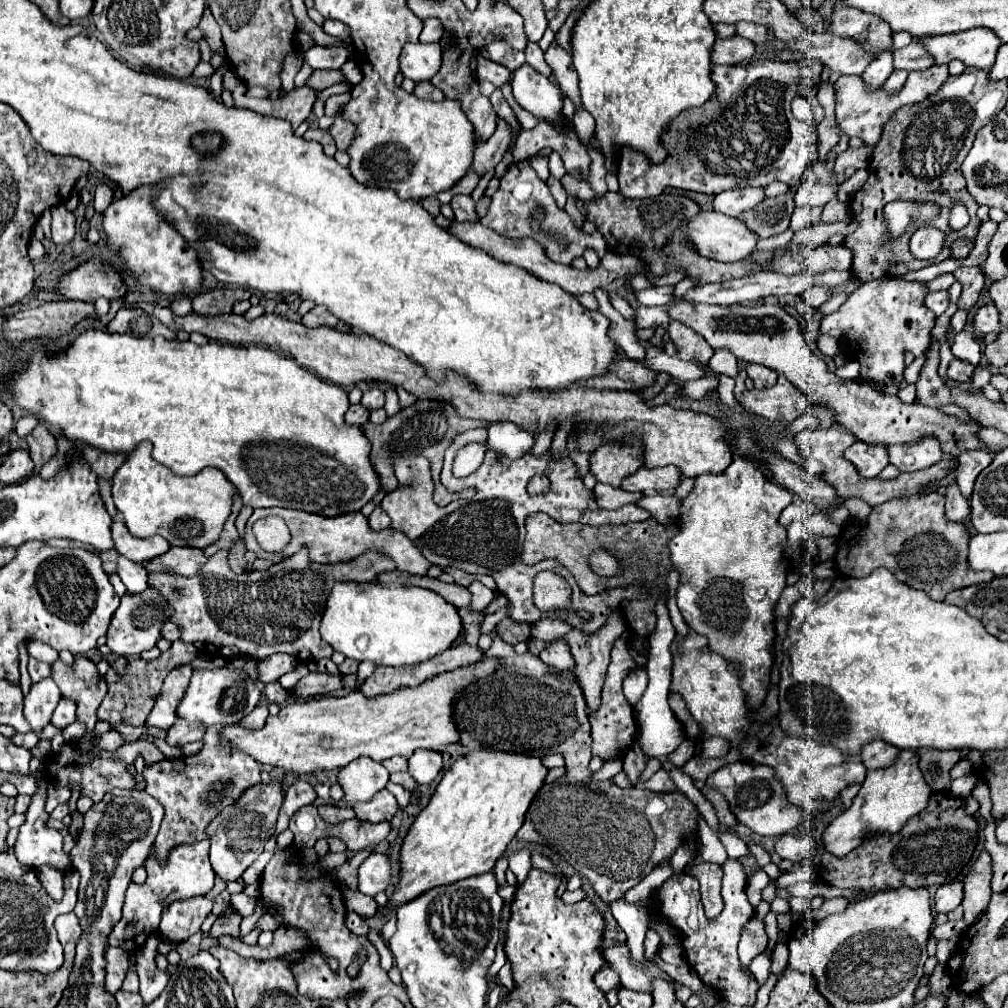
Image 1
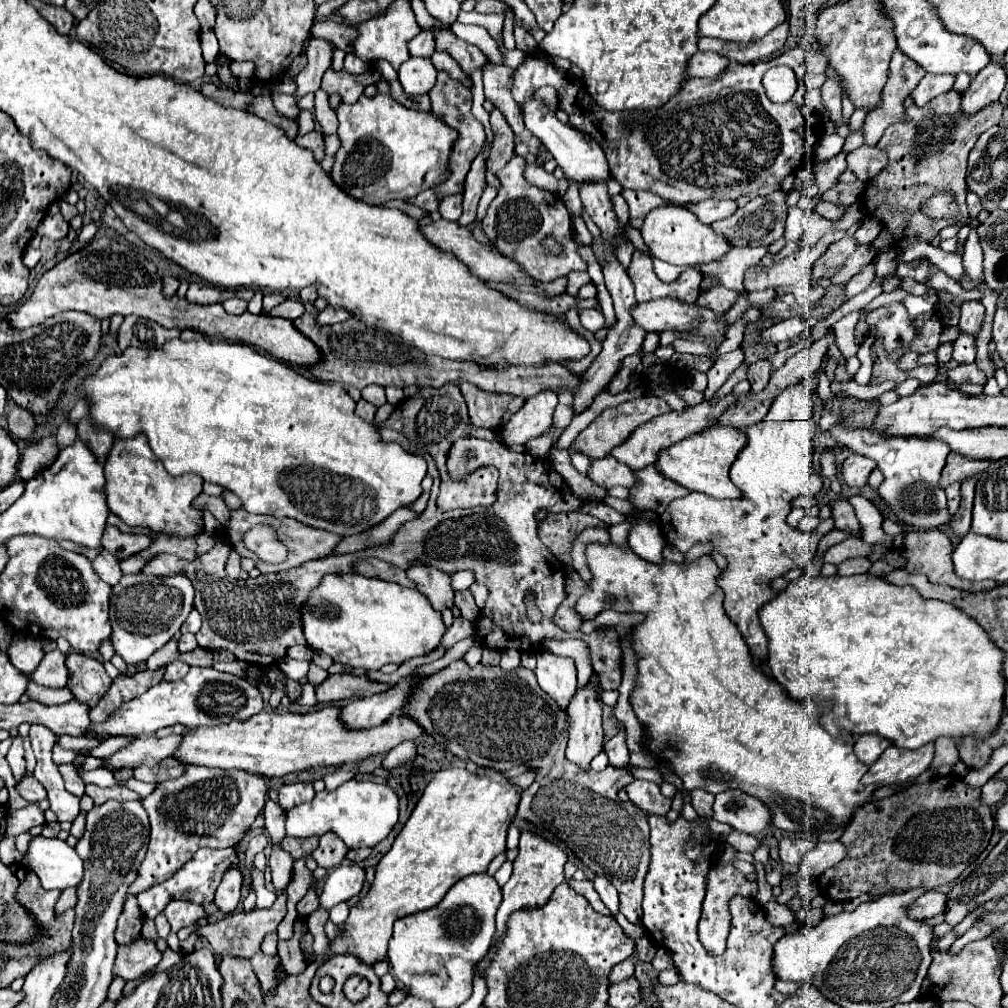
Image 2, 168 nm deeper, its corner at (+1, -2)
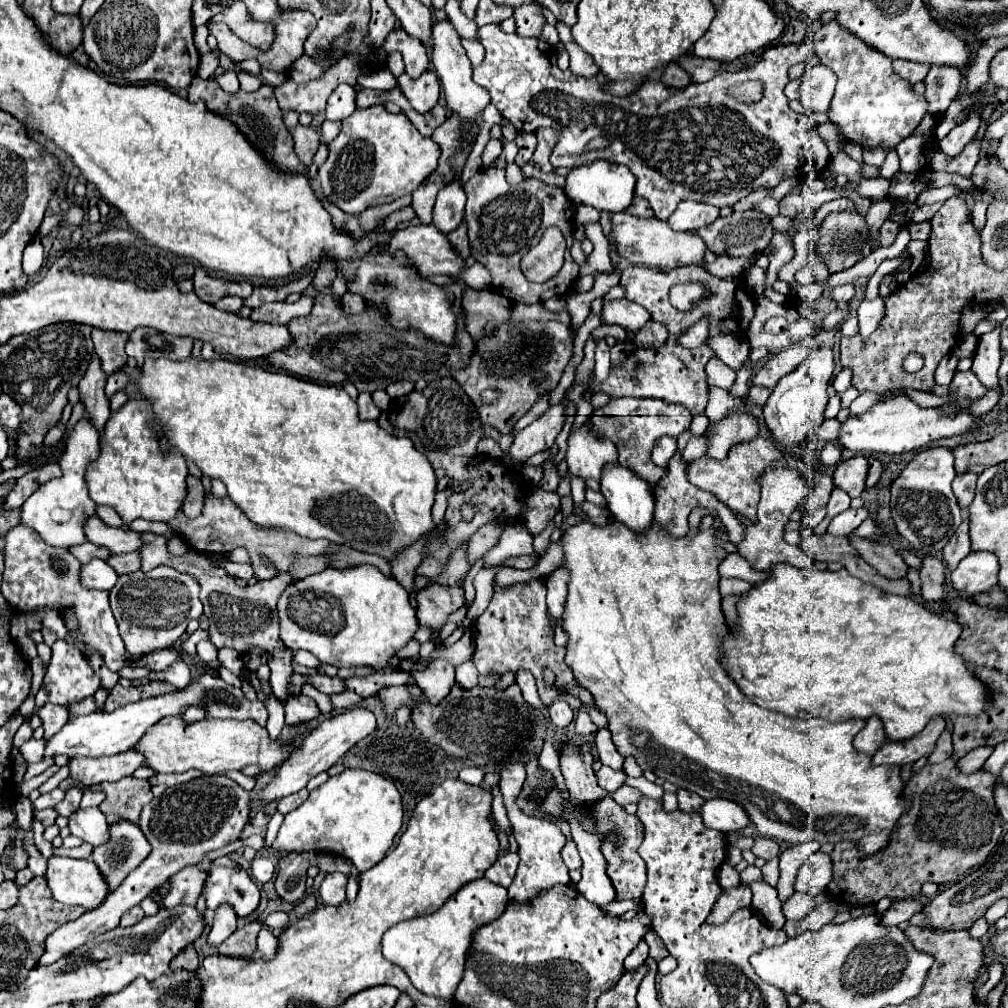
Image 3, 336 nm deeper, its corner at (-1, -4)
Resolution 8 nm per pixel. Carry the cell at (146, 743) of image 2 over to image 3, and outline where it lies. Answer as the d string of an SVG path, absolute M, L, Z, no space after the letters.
M124 751L108 759L70 759L70 779L82 783L84 787L98 785L104 781L118 781L132 775L138 767L144 765L144 759L134 751Z

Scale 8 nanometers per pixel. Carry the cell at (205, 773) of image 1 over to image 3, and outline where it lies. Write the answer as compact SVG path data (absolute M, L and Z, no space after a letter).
M208 775L176 787L168 787L160 797L152 799L152 803L144 807L138 823L152 845L150 855L144 859L144 863L140 863L138 869L128 875L128 879L120 883L120 887L116 887L116 891L108 895L100 909L86 911L76 921L70 921L56 929L46 939L46 951L40 963L52 963L52 959L60 959L60 955L82 947L84 943L88 943L88 939L112 931L118 925L122 913L148 897L154 887L164 885L168 881L168 875L174 875L176 871L188 867L188 863L200 863L204 853L236 841L250 821L250 801L252 799L248 791L222 775Z

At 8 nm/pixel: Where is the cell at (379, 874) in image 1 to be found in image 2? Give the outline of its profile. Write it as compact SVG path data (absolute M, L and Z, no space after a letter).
M350 863L350 865L340 865L336 869L332 869L322 885L322 893L320 893L320 905L324 909L332 909L334 905L348 901L350 897L358 895L364 887L366 881L366 869L358 863Z

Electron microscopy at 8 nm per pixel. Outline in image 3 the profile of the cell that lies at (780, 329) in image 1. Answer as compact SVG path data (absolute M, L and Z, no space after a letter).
M614 299L614 301L604 301L602 305L602 323L606 325L620 325L626 331L638 331L644 323L650 321L650 313L628 299Z

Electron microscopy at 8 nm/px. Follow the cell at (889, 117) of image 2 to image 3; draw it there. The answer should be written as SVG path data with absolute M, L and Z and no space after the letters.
M896 59L894 69L896 69L898 75L908 79L910 83L918 83L918 81L926 79L926 73L928 73L930 65L928 63L908 63L904 59Z

